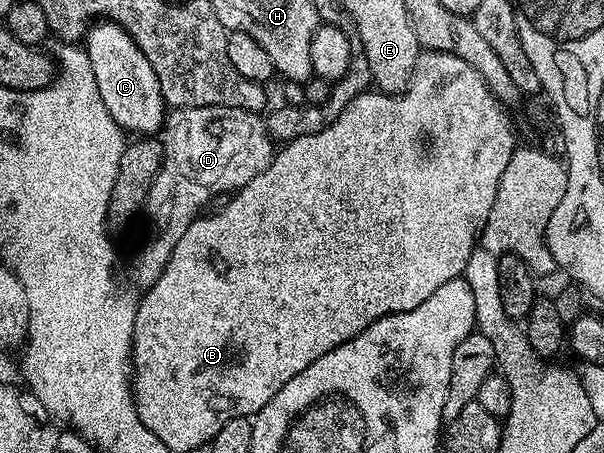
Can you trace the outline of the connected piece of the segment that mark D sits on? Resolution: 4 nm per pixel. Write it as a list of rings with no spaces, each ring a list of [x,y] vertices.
[[[187,107],[186,109],[174,108],[165,118],[163,126],[163,144],[165,154],[161,169],[151,183],[151,191],[145,200],[143,221],[145,217],[145,230],[141,233],[141,242],[129,261],[129,277],[138,285],[141,291],[147,290],[163,275],[163,267],[167,267],[167,259],[171,259],[171,251],[183,239],[187,227],[197,220],[204,205],[208,206],[217,193],[234,194],[243,188],[255,175],[267,171],[273,162],[275,142],[269,136],[261,113],[252,113],[239,107]]]

